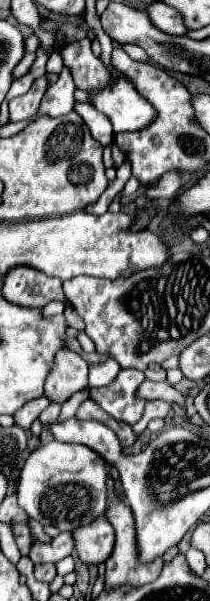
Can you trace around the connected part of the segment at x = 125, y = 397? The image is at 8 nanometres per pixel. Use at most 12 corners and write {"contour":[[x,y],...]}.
{"contour":[[123,369],[91,389],[111,417],[133,425],[145,401],[135,397],[143,371]]}

